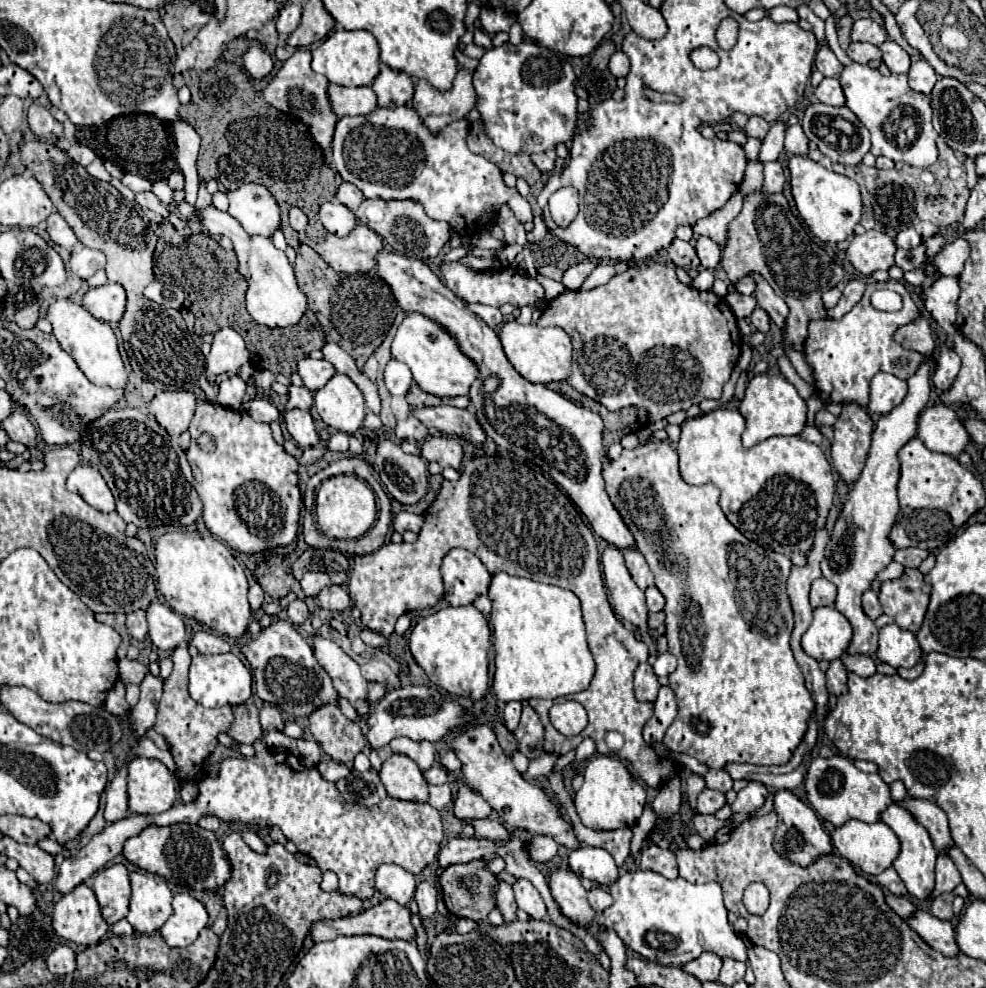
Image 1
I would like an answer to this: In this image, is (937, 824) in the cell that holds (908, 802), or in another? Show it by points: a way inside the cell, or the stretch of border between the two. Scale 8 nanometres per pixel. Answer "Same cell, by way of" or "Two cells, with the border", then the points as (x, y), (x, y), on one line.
Same cell, by way of (934, 818)

